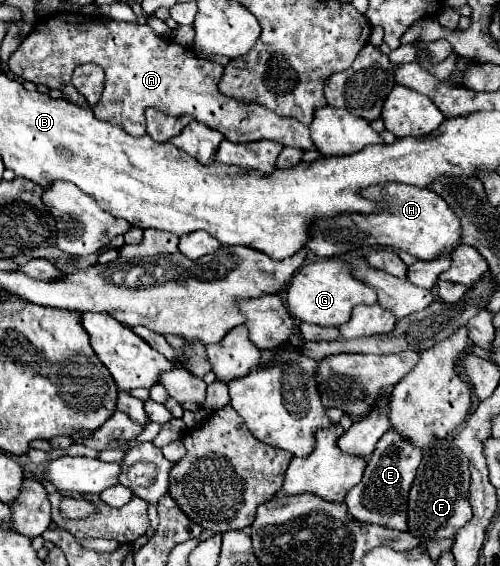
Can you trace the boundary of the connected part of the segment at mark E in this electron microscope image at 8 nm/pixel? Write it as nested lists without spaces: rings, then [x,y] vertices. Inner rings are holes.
[[[389,429],[375,445],[375,451],[369,457],[361,483],[347,493],[349,513],[363,523],[383,525],[395,531],[407,531],[407,495],[419,463],[421,451],[413,447],[405,437]]]

